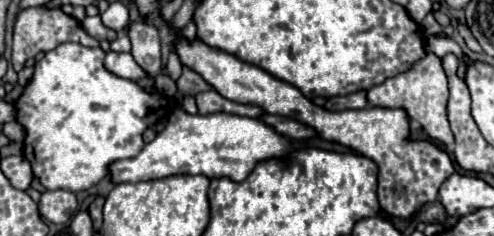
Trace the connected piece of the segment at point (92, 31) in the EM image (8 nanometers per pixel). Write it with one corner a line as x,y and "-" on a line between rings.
86,17
86,19
82,21
82,27
86,29
88,35
92,35
92,37
98,39
98,41
102,41
102,39
108,39
108,41
116,39
116,31
104,27
102,21
100,21
100,17

